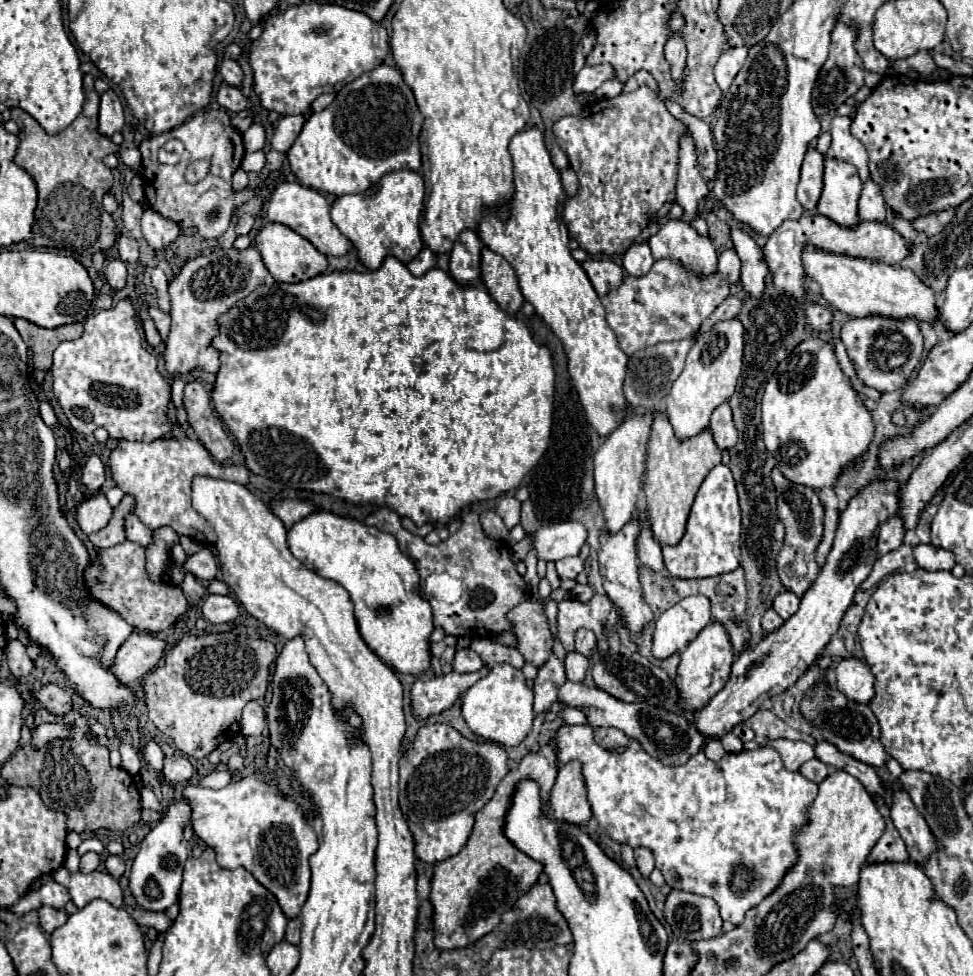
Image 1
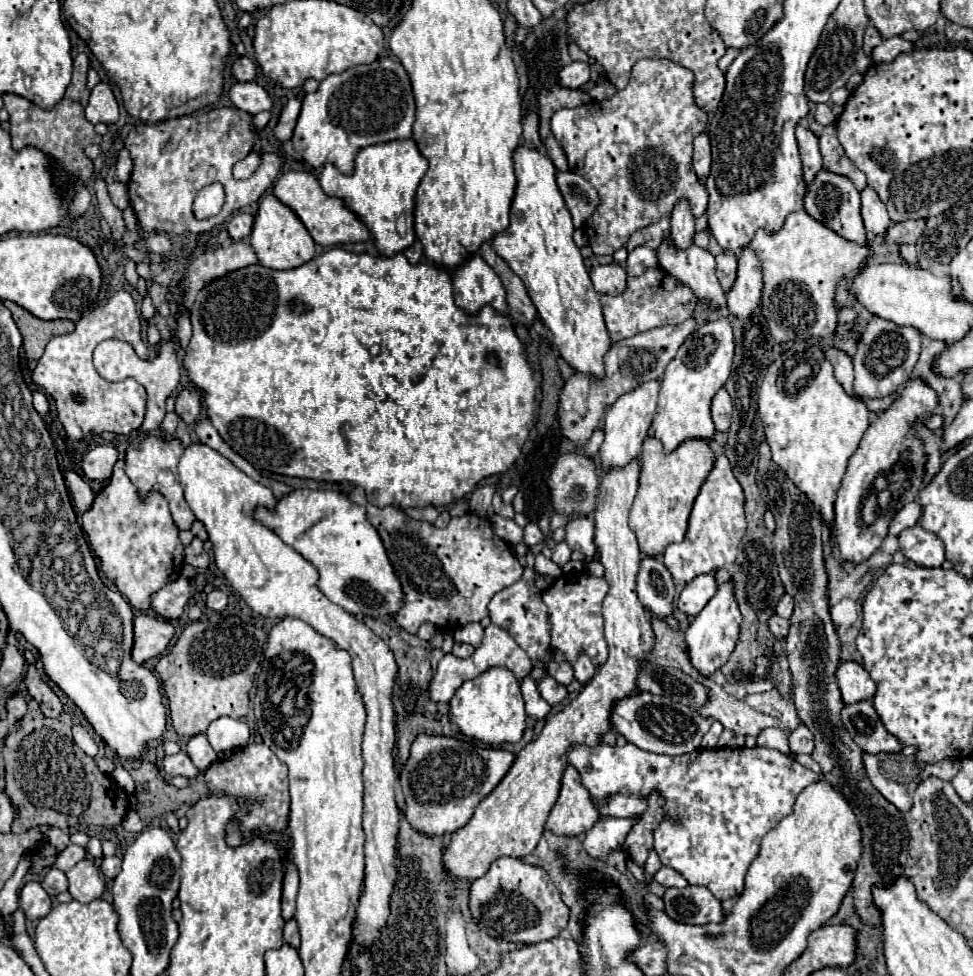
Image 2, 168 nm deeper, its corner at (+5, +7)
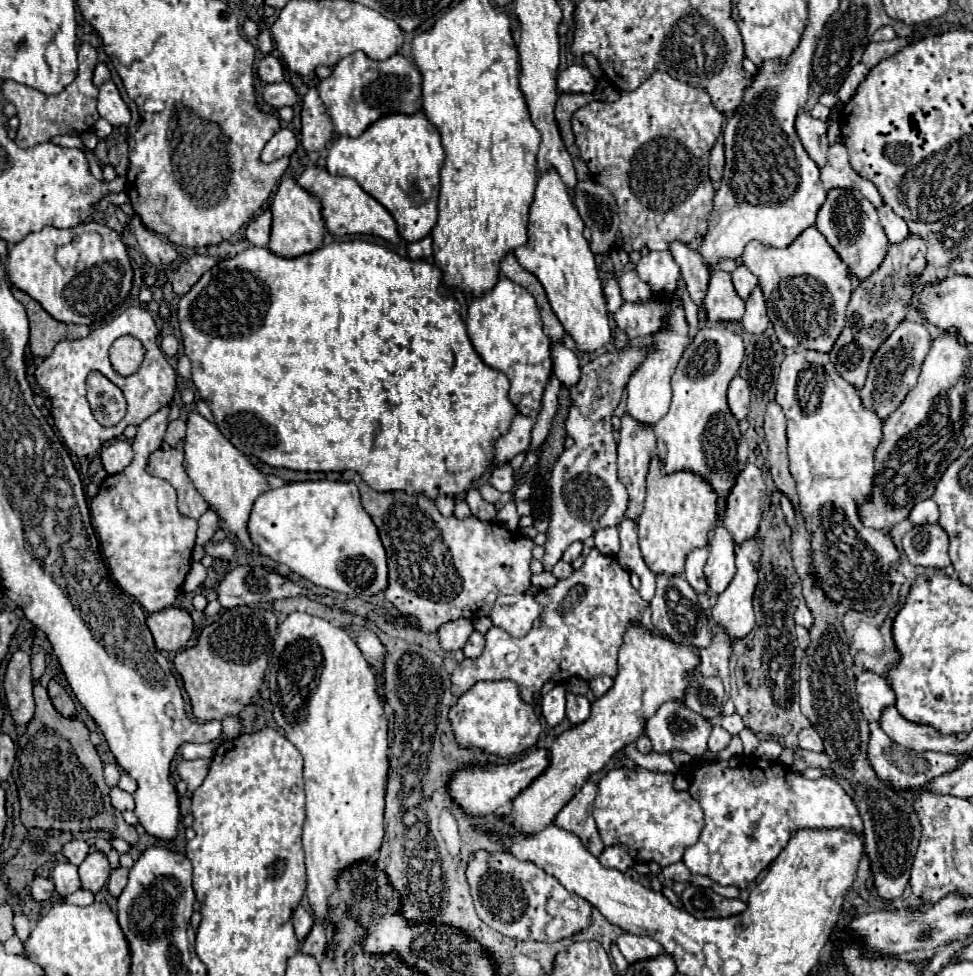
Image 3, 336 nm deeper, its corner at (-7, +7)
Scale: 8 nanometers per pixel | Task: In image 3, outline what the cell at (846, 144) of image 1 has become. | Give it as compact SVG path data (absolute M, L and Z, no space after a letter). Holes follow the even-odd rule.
M838 141L830 147L828 151L828 163L824 169L820 169L820 179L824 189L832 189L832 187L846 187L846 189L858 189L860 193L864 193L864 197L874 205L880 207L884 201L876 189L876 185L868 179L864 179L862 175L858 175L848 159L848 151L846 147Z

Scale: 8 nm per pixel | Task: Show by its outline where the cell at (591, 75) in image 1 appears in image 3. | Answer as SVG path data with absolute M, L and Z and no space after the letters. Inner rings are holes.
M572 65L558 75L560 93L590 93L596 87L596 79L584 65Z

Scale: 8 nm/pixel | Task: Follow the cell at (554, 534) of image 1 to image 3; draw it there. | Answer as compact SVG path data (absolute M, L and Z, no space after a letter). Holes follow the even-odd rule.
M604 527L598 529L594 533L594 547L608 557L614 557L620 549L620 541L618 541L618 527Z

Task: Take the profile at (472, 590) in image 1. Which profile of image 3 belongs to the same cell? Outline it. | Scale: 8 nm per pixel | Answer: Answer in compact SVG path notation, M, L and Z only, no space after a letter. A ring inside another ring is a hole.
M346 471L344 477L358 485L362 505L370 513L386 547L390 579L384 595L404 617L412 619L408 621L412 629L416 627L424 633L436 633L444 623L456 621L460 617L470 621L476 621L478 617L490 617L494 601L500 595L518 595L532 585L530 559L534 541L522 533L512 533L500 527L496 521L480 521L474 515L468 519L442 517L434 501L426 499L424 495L406 495L404 491L376 493L354 471Z

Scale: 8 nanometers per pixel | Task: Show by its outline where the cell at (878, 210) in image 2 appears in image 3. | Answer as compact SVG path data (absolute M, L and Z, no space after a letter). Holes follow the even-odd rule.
M886 203L878 209L878 217L880 217L880 225L884 227L890 243L900 243L900 241L904 241L904 237L908 237L906 221L902 217L898 217Z

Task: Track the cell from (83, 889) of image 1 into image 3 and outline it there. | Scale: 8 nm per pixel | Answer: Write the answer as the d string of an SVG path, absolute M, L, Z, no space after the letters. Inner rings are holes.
M92 851L84 863L78 867L80 871L80 881L82 881L82 889L90 891L90 893L98 893L110 875L110 865L104 853L100 851Z

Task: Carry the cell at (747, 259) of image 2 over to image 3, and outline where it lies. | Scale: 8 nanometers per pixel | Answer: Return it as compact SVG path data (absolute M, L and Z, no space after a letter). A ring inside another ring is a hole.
M758 285L750 293L750 297L746 299L746 313L742 317L742 327L748 333L762 333L762 331L766 331L768 323L770 323L770 319L766 315L764 295L762 295L762 289Z

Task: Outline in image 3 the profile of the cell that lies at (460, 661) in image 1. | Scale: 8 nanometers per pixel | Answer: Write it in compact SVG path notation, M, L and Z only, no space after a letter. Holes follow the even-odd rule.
M474 631L474 633L470 635L470 639L468 639L468 643L464 645L464 655L474 659L474 657L478 657L482 651L484 651L484 635L478 633L478 631Z

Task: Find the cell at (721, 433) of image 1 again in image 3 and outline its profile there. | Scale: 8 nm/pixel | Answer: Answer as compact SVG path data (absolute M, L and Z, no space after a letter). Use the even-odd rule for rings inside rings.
M734 377L730 387L728 387L728 407L732 415L742 421L748 415L748 405L750 405L750 387L744 379Z

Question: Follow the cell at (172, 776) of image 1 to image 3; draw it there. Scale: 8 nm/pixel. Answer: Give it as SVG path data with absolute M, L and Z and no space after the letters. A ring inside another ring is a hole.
M184 759L178 765L178 775L188 783L188 789L194 791L206 779L208 769L210 769L210 759L194 759L194 761Z

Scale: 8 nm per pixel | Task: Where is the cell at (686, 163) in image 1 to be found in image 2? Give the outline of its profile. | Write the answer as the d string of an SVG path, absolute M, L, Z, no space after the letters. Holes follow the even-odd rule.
M680 201L672 211L670 243L676 249L688 249L688 245L692 245L692 237L694 237L694 215L690 213L688 203Z

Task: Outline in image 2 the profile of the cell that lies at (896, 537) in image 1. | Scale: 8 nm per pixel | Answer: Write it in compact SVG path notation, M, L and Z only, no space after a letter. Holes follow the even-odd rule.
M912 501L912 503L904 505L904 507L896 513L896 517L892 519L888 535L894 535L894 537L896 537L900 531L904 531L904 529L908 529L908 527L914 527L914 525L920 521L920 513L922 513L922 505L920 505L918 501Z

